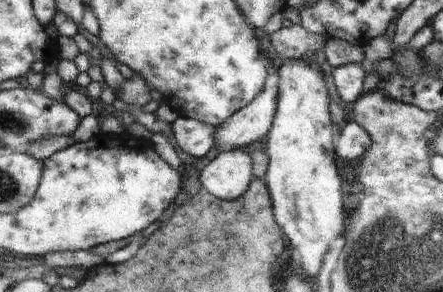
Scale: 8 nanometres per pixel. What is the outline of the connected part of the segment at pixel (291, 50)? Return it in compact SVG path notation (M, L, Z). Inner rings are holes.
M294 24L291 28L282 26L270 34L271 44L283 62L289 59L301 59L305 52L321 50L326 45L326 40L330 38L310 33L301 24Z

